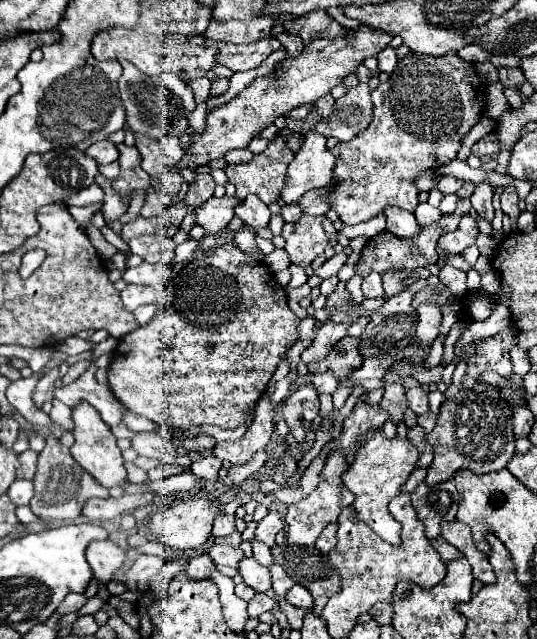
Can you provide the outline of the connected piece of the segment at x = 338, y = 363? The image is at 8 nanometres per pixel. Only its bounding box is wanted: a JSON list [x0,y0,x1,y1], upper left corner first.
[308,337,362,379]

